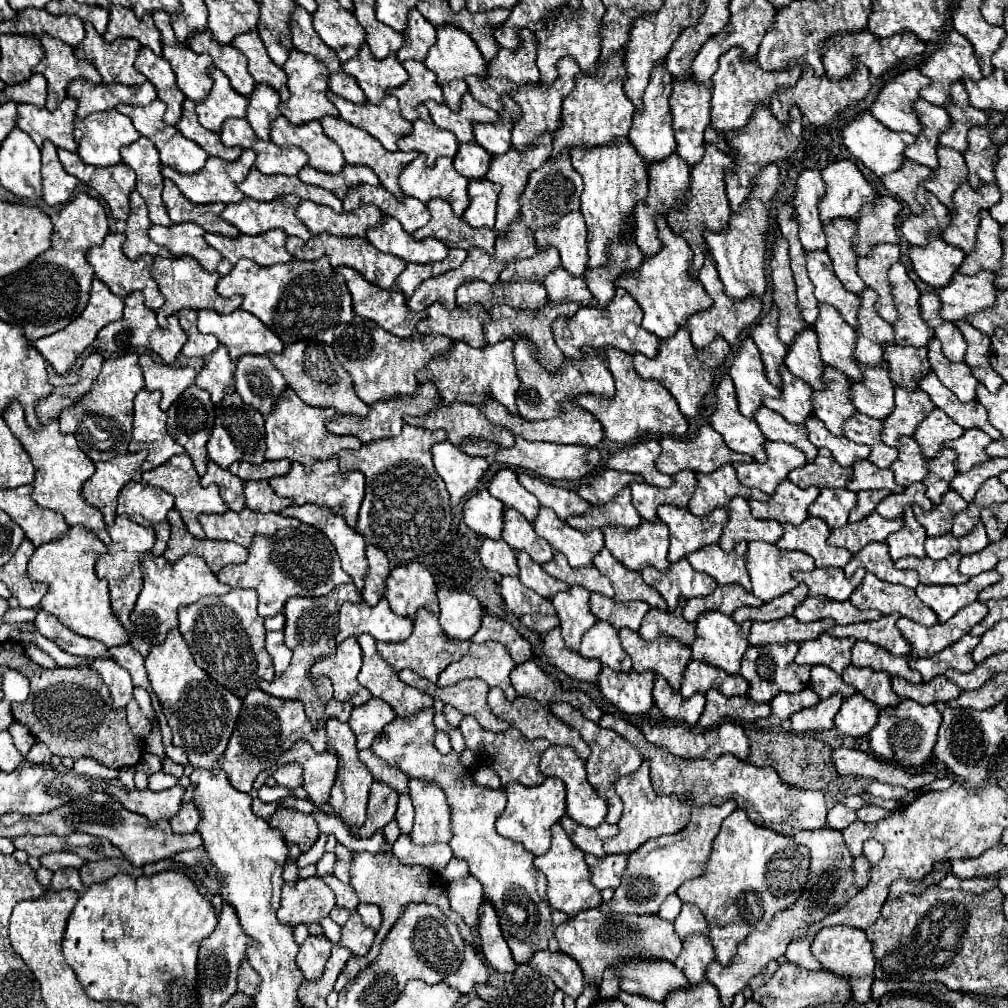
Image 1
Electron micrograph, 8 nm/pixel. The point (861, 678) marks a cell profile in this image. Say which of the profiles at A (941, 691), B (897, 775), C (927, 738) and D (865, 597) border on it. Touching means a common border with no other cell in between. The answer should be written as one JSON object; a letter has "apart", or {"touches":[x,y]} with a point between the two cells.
{"A":{"touches":[893,689]},"B":"apart","C":{"touches":[890,706]},"D":"apart"}

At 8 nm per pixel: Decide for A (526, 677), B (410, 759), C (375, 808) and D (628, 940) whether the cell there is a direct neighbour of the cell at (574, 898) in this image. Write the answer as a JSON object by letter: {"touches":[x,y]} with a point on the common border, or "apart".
{"A":"apart","B":{"touches":[546,881]},"C":"apart","D":{"touches":[585,910]}}

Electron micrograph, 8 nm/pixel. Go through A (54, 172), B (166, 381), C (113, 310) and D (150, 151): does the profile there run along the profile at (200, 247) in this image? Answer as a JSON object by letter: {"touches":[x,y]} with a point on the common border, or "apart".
{"A":"apart","B":"apart","C":"apart","D":{"touches":[161,224]}}

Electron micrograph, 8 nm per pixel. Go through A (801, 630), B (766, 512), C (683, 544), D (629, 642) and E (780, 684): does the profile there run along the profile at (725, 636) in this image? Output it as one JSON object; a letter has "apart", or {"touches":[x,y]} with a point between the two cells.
{"A":{"touches":[748,632]},"B":"apart","C":"apart","D":{"touches":[690,652]},"E":{"touches":[741,659]}}

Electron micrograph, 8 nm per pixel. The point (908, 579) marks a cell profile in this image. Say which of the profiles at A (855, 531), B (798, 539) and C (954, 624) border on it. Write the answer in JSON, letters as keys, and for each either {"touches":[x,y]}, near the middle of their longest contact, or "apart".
{"A":{"touches":[867,544]},"B":{"touches":[848,560]},"C":"apart"}

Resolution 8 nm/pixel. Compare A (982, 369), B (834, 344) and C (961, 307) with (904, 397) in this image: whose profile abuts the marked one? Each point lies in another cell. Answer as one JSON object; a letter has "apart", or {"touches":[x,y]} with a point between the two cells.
{"A":"apart","B":"apart","C":"apart"}

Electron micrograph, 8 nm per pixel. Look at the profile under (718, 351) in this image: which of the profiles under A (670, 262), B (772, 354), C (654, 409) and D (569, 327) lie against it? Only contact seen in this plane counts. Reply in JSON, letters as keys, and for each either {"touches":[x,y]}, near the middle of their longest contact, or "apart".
{"A":{"touches":[672,334]},"B":"apart","C":{"touches":[659,384]},"D":{"touches":[645,354]}}

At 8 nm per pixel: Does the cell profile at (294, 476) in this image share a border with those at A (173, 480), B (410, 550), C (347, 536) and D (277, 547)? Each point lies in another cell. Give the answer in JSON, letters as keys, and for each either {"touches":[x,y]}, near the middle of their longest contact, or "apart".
{"A":"apart","B":{"touches":[364,485]},"C":{"touches":[328,509]},"D":"apart"}

